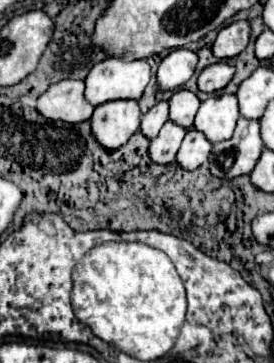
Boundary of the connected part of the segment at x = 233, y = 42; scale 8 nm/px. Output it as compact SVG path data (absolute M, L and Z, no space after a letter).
M235 21L235 23L223 27L211 47L213 55L221 61L239 55L249 43L249 33L251 33L251 29L249 29L247 21Z

